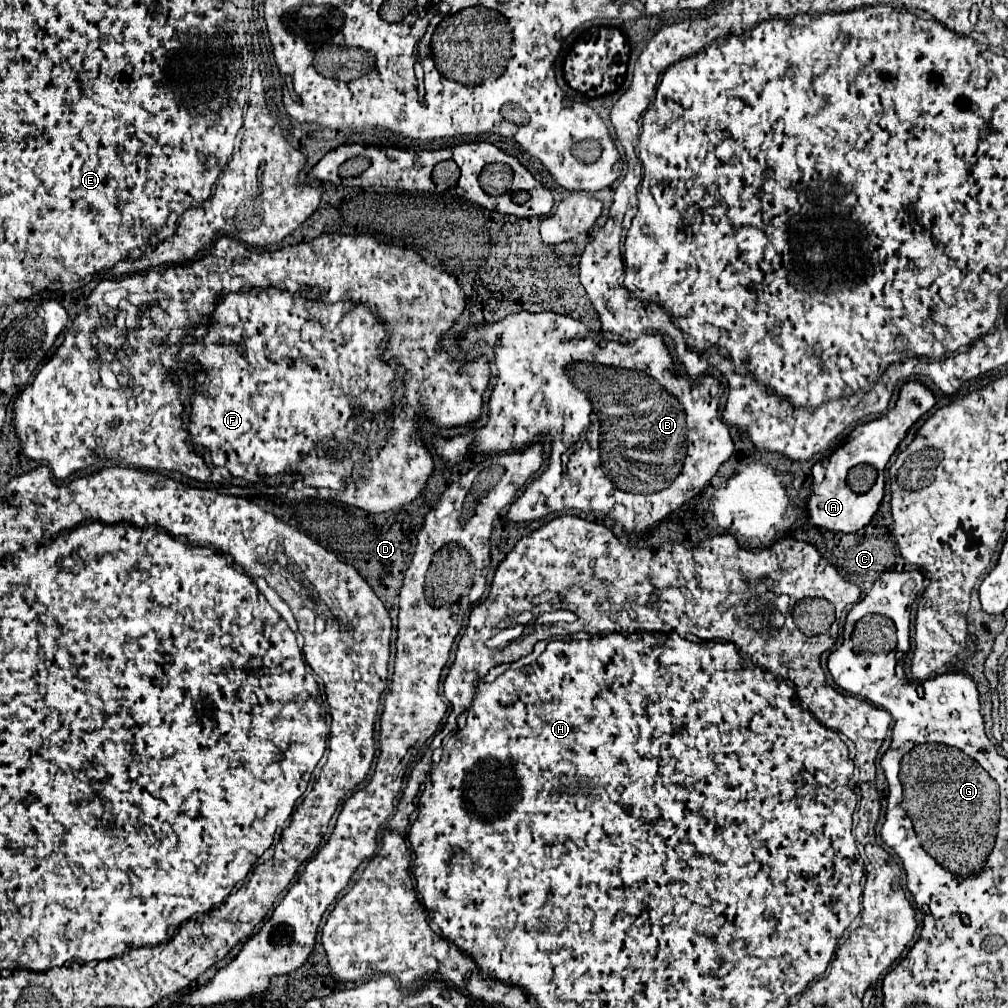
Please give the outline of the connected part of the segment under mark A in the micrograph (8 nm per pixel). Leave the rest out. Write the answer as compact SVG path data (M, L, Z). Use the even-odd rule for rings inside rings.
M908 381L902 389L900 389L900 399L896 401L896 407L882 415L880 419L874 419L870 423L862 423L858 425L846 439L846 443L838 449L834 449L832 453L824 455L814 467L812 467L812 475L814 475L814 485L812 485L812 497L808 499L808 513L810 513L810 521L816 527L828 529L828 531L842 531L842 533L852 533L852 531L860 531L862 527L866 527L872 519L872 515L878 511L880 501L884 499L884 469L892 457L892 453L898 449L898 445L902 443L902 439L906 437L908 429L922 417L926 415L932 407L936 405L936 397L934 393L922 385L920 381ZM860 463L870 463L878 469L880 477L874 483L874 487L868 493L854 493L848 483L848 471L854 465Z

